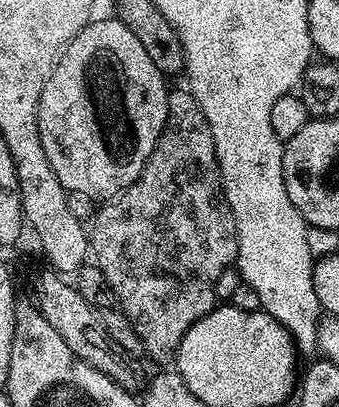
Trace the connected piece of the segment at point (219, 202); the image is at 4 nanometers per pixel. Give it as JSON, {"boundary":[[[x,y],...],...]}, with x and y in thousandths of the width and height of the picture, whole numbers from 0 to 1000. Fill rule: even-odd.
{"boundary":[[[558,216],[499,221],[490,319],[431,408],[375,464],[292,514],[301,516],[277,533],[277,563],[271,553],[274,639],[307,666],[333,737],[372,767],[401,823],[413,823],[428,875],[510,889],[531,833],[637,754],[631,698],[649,686],[649,666],[681,658],[702,636],[702,570],[655,467],[614,292],[602,292],[602,273],[590,273],[590,253],[578,253]]]}

